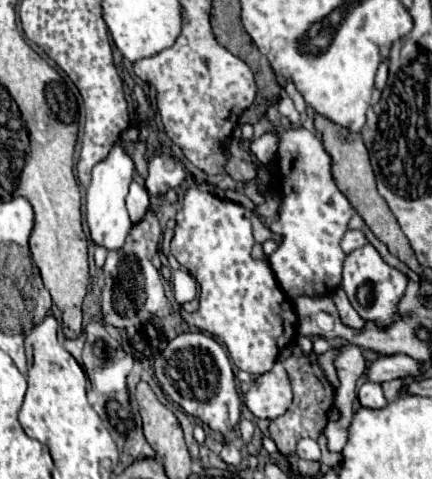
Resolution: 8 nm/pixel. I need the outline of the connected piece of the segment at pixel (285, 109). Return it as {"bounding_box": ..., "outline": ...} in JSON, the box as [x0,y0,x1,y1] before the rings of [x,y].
{"bounding_box":[280,95,300,125],"outline":[[[286,95],[280,99],[280,115],[284,115],[290,121],[290,125],[298,125],[298,121],[300,121],[300,115],[294,109],[294,103]]]}

